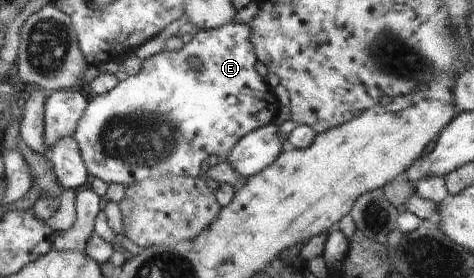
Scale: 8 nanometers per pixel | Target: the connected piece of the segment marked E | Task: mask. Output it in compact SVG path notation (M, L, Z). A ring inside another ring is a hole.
M228 23L212 30L196 30L194 38L185 43L184 47L178 51L160 51L156 55L152 55L150 59L146 59L142 63L141 71L134 76L129 76L124 81L119 81L109 93L93 96L89 100L88 106L78 123L73 139L78 145L82 160L86 165L89 174L94 178L100 179L109 185L119 184L125 188L131 187L134 183L151 178L165 178L174 176L197 177L200 175L202 163L210 157L216 155L220 161L225 161L236 143L245 137L248 133L259 129L260 127L273 124L275 118L280 112L280 103L275 97L272 89L263 78L264 76L257 69L257 58L254 47L251 43L251 28L246 24ZM195 57L200 63L198 69L190 67L190 59Z

